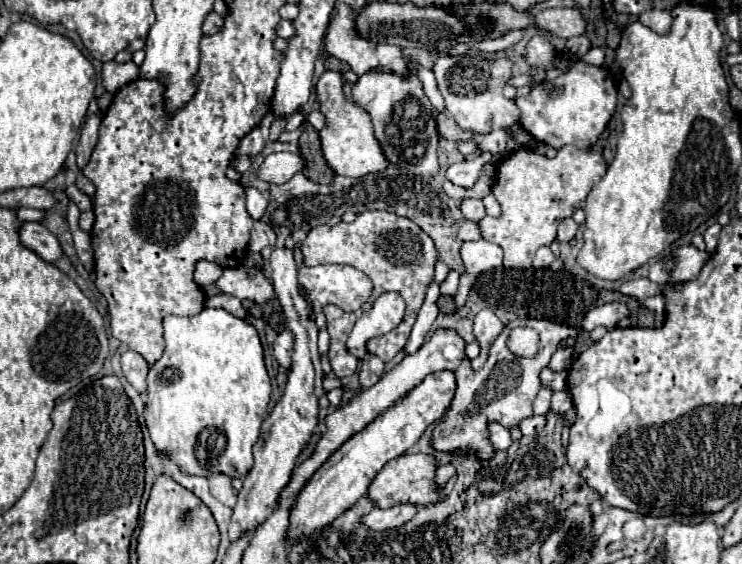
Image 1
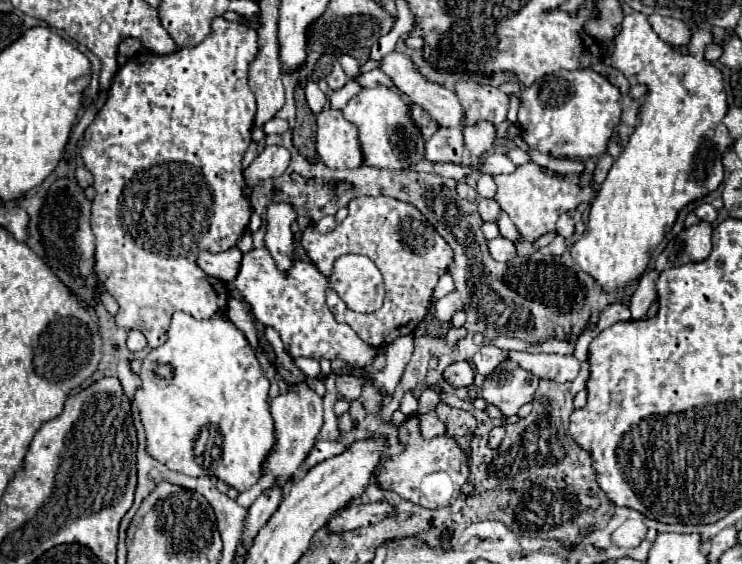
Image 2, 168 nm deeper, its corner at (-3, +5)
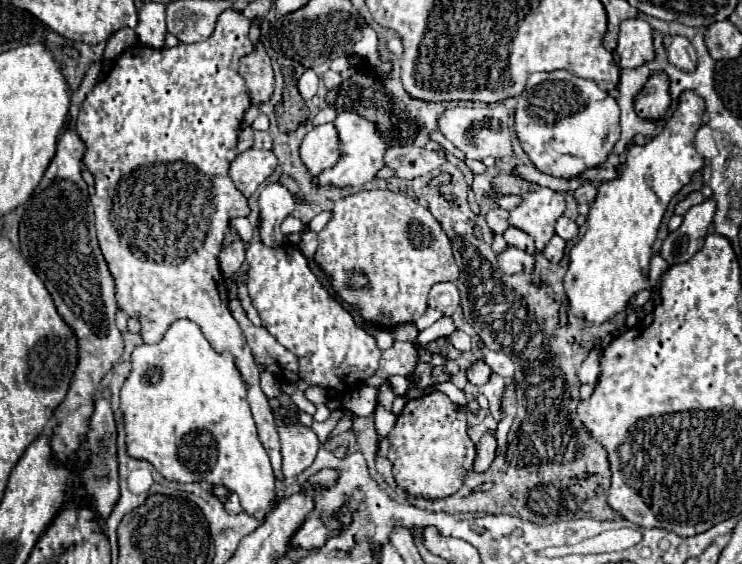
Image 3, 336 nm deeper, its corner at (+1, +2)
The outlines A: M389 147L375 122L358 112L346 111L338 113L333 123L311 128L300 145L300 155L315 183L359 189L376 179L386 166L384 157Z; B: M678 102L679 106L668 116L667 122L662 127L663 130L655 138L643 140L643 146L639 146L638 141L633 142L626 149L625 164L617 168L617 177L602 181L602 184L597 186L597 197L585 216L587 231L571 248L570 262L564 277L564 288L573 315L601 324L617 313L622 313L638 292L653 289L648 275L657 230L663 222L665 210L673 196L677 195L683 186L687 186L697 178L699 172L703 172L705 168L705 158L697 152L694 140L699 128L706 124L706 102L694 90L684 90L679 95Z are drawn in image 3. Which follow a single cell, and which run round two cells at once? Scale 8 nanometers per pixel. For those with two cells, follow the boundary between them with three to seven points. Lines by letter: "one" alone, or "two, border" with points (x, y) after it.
A: two, border (333, 123), (338, 134), (339, 159), (333, 167), (325, 169), (314, 177)
B: one

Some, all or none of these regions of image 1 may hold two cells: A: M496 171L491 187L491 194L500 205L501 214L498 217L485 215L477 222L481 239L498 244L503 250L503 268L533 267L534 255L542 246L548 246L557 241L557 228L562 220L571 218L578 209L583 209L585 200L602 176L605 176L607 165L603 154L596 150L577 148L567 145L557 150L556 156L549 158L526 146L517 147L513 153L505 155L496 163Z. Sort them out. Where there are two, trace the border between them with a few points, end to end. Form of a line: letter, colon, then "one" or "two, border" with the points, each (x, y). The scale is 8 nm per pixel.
A: one

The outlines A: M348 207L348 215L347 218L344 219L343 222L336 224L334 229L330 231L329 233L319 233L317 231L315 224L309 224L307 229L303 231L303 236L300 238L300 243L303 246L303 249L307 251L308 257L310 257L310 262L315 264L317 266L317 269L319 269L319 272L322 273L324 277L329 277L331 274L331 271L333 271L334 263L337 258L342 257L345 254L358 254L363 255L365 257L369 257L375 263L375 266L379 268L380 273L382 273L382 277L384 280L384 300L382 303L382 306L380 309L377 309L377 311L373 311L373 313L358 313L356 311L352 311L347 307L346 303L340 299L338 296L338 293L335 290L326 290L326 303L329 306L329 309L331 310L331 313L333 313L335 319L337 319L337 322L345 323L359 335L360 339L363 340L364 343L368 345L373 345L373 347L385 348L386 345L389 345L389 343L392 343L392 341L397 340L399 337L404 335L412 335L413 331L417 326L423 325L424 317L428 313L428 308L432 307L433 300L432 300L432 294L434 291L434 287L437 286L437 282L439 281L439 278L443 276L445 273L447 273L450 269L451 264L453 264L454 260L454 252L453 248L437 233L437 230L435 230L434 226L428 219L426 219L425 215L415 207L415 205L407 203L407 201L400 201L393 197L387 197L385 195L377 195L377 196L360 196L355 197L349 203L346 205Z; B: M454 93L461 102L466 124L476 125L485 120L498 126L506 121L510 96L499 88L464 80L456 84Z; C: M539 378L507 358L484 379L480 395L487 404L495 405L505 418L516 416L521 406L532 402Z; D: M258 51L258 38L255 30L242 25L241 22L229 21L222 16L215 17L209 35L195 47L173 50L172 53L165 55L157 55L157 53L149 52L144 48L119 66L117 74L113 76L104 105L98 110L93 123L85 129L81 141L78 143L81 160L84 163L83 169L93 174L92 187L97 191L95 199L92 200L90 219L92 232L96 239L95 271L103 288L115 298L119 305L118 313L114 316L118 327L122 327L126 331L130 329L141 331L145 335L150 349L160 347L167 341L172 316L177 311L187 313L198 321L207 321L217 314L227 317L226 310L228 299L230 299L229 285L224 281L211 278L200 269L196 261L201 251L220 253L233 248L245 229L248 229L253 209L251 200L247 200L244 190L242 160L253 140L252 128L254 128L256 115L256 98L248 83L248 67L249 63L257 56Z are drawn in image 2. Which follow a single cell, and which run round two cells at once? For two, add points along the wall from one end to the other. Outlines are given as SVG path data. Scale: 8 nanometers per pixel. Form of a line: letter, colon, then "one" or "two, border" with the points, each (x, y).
A: one
B: one
C: one
D: one

